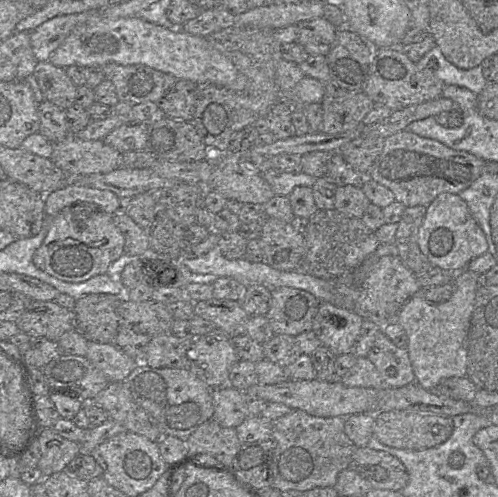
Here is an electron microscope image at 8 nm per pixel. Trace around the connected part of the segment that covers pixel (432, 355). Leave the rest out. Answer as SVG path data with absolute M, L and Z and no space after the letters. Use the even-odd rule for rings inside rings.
M465 268L455 274L453 294L447 301L430 302L418 293L402 306L396 316L396 322L407 335L407 350L415 380L425 389L435 390L444 379L467 375L468 333L479 276Z

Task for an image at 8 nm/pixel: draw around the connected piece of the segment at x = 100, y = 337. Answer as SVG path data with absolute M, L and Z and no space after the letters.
M88 294L75 300L76 330L88 341L113 343L119 331L118 307L123 296Z

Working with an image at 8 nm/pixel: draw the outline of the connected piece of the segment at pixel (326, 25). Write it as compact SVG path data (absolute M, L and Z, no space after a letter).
M324 17L303 21L298 24L297 42L309 55L326 56L334 43L337 30Z

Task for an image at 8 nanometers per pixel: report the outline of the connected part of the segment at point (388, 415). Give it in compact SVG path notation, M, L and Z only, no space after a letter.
M391 410L374 415L374 437L384 445L399 449L422 450L436 447L448 440L454 430L454 422L450 416L415 410Z

